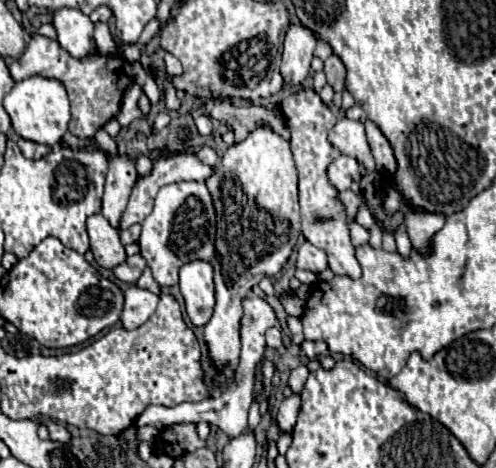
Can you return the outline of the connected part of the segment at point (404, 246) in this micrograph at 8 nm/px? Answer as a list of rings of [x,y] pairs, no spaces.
[[[398,225],[398,231],[396,231],[396,245],[398,245],[398,251],[402,255],[408,255],[408,251],[412,249],[410,245],[410,239],[408,239],[408,233],[406,233],[406,225]]]

